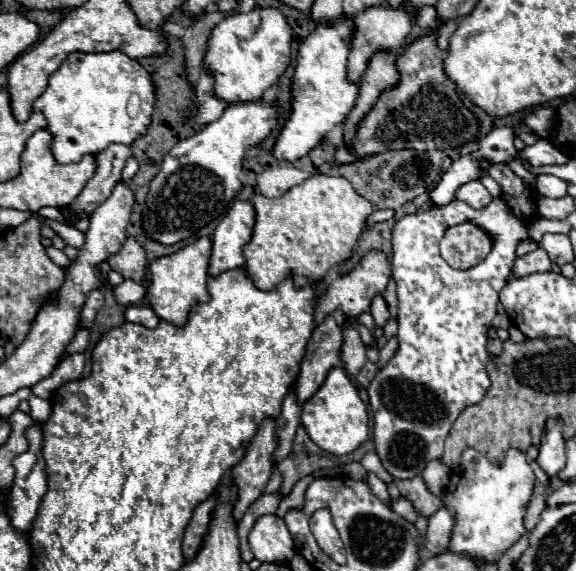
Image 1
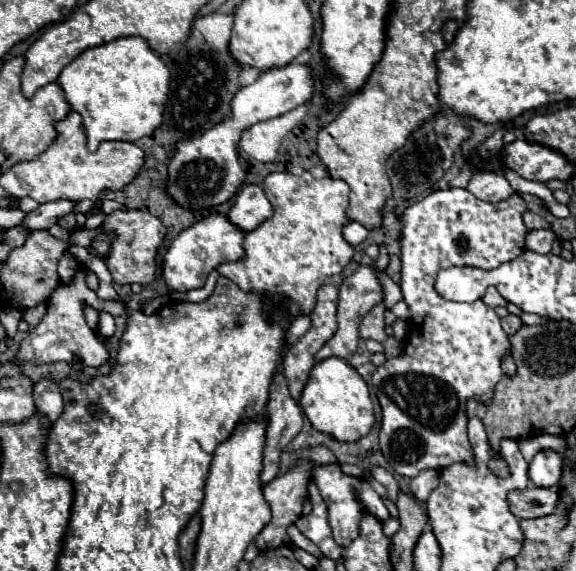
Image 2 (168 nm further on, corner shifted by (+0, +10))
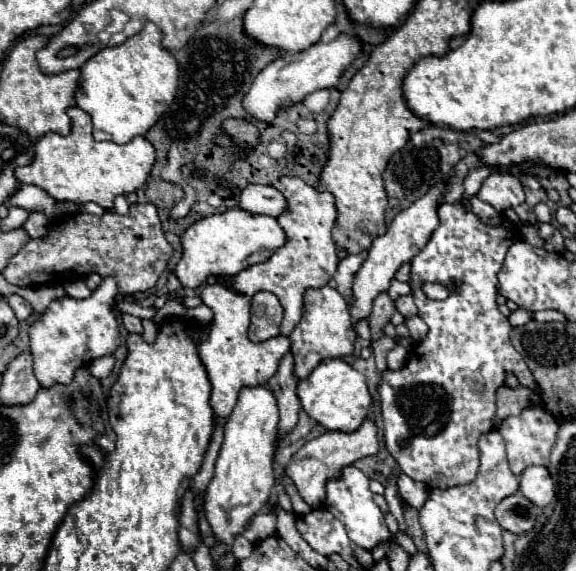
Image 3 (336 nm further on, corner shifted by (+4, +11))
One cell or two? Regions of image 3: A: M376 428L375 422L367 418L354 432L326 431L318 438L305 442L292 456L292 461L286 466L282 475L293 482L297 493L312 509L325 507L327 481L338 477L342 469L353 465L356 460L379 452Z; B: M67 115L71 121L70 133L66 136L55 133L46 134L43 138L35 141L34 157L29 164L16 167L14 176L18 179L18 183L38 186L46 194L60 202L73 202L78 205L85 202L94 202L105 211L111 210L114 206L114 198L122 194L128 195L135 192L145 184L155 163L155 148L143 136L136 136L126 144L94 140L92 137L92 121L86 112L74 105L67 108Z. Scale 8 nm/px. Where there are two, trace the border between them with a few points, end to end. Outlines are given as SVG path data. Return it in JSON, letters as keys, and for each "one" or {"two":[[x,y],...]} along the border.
{"A":"one","B":"one"}

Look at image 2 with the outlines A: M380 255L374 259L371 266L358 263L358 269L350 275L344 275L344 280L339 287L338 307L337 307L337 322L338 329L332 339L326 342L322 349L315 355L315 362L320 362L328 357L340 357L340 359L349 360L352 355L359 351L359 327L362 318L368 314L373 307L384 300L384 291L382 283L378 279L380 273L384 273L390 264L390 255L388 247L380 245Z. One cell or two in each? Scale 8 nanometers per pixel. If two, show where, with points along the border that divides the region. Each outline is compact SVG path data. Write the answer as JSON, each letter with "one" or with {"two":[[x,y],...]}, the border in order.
{"A":"one"}

